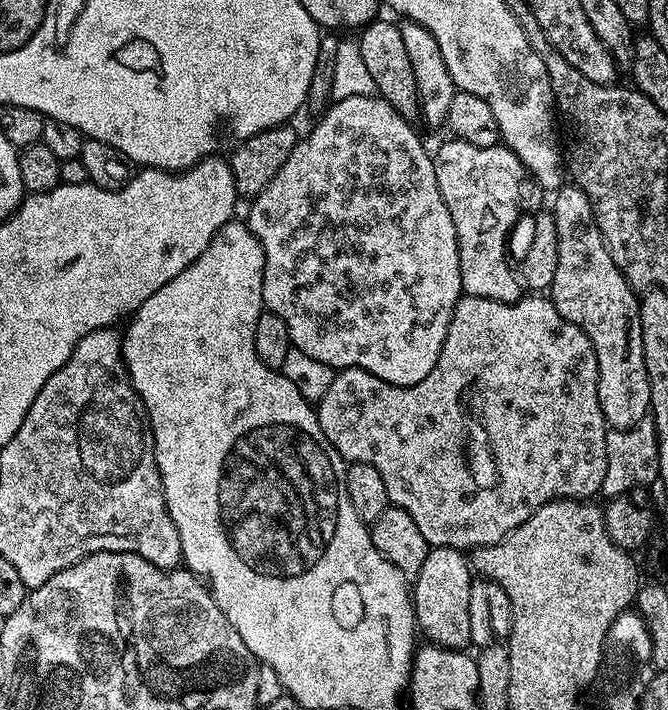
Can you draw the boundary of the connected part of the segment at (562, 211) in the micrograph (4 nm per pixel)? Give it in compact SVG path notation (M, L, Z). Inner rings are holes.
M564 186L550 205L558 230L558 271L550 289L552 305L588 335L598 358L598 402L609 429L633 428L649 415L652 391L642 350L640 300L614 262L598 230L596 215L584 191Z

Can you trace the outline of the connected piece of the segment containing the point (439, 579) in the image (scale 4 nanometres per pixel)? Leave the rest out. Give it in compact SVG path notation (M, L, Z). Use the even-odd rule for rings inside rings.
M432 548L426 562L422 562L422 570L414 578L410 595L419 631L423 635L425 632L428 635L427 639L438 645L439 648L464 650L472 644L470 638L470 586L473 579L474 572L470 567L469 557L458 548Z

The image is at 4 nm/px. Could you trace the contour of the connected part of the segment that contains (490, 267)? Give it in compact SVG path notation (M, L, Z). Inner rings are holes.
M455 138L448 141L434 152L434 174L438 178L438 190L442 194L442 202L446 202L446 210L450 210L450 218L454 222L454 230L458 238L460 251L460 273L464 292L478 298L490 298L498 302L512 304L521 299L521 281L517 273L508 265L508 235L516 224L523 208L536 204L542 195L539 187L533 186L534 181L524 168L524 163L508 148L497 146L470 146L470 142L462 142Z

